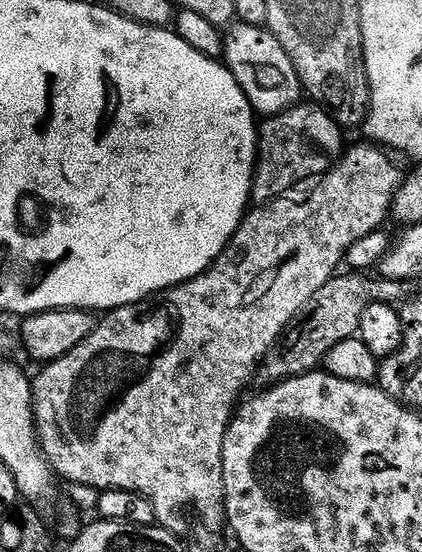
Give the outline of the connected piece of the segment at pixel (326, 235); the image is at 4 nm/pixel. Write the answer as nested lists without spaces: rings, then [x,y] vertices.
[[[363,142],[357,148],[349,147],[343,153],[342,159],[331,170],[324,173],[320,184],[305,200],[281,198],[272,203],[257,207],[245,215],[240,229],[232,238],[232,243],[224,249],[219,260],[200,276],[188,280],[179,288],[171,289],[176,295],[176,304],[180,304],[180,320],[184,320],[184,328],[180,328],[180,344],[146,344],[146,326],[144,326],[144,312],[142,312],[142,332],[136,332],[136,311],[133,308],[118,308],[107,318],[97,323],[89,336],[85,338],[70,354],[45,364],[40,373],[32,380],[32,414],[36,417],[36,435],[40,441],[40,449],[52,466],[57,477],[69,480],[72,484],[81,484],[84,488],[120,489],[134,493],[146,499],[155,512],[157,525],[165,532],[182,536],[188,524],[185,514],[180,511],[188,506],[194,506],[203,526],[208,530],[221,528],[227,521],[225,510],[225,478],[222,470],[222,450],[224,449],[224,435],[228,432],[228,425],[234,419],[238,403],[236,399],[240,391],[247,386],[258,372],[258,365],[269,352],[277,347],[278,341],[285,335],[286,329],[297,319],[304,307],[318,294],[320,289],[328,284],[337,275],[336,267],[342,264],[345,253],[353,244],[363,241],[375,228],[389,219],[392,211],[392,202],[396,199],[402,185],[402,172],[396,169],[393,157],[385,151],[379,150],[371,143]]]

